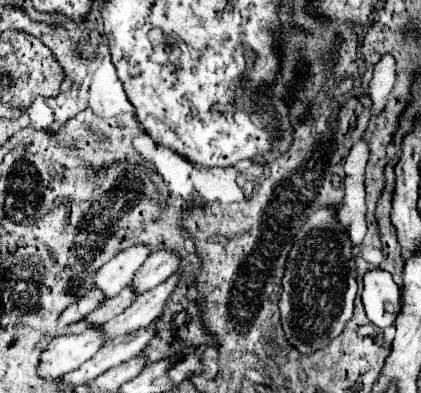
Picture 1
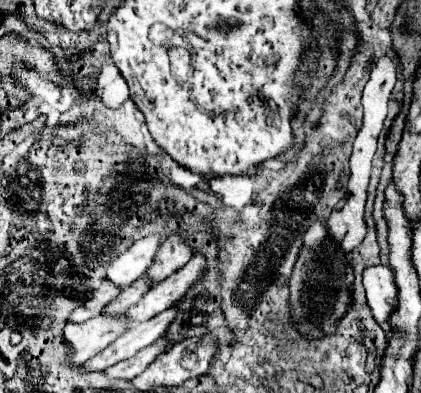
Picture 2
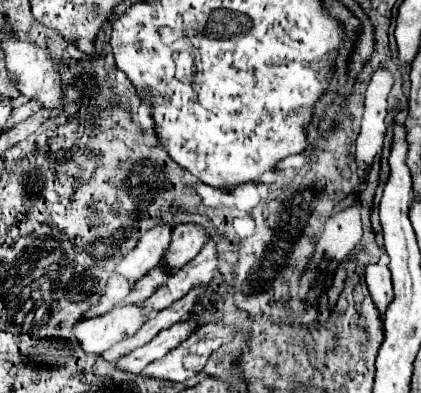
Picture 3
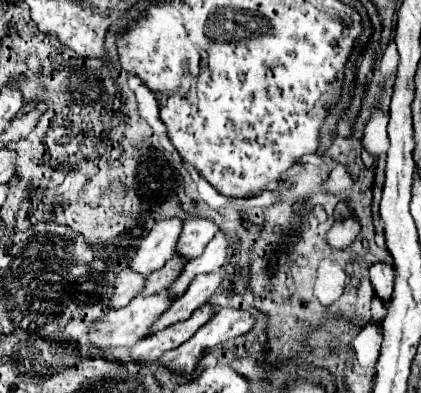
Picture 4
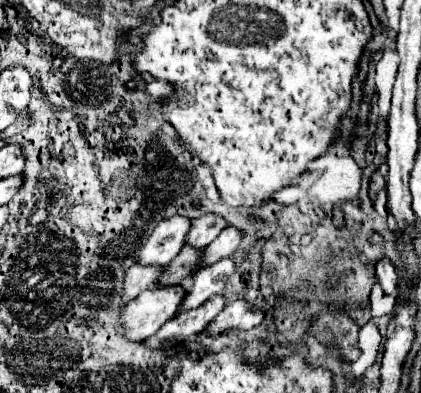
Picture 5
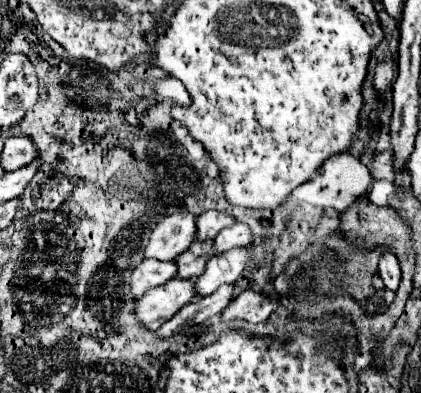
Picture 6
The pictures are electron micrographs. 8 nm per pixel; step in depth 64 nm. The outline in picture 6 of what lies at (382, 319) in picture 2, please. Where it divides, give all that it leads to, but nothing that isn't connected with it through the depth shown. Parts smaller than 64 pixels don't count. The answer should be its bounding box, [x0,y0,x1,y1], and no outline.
[378,252,400,292]

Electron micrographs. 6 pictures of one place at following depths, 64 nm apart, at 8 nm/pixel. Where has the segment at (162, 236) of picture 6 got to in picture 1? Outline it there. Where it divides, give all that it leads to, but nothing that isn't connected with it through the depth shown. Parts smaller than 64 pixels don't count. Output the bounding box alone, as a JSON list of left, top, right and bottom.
[94,244,150,298]

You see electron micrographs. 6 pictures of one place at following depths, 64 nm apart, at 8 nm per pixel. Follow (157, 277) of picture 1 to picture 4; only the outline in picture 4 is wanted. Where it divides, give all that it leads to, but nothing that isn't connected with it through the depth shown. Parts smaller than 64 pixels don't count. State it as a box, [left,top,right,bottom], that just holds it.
[176,218,218,260]

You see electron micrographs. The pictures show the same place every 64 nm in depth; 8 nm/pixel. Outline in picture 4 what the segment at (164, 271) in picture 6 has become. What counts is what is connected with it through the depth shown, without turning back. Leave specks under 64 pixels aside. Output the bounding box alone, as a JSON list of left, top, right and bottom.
[108,268,144,310]

